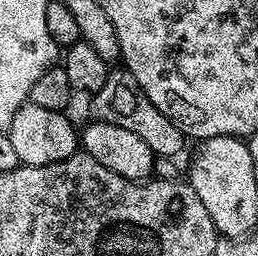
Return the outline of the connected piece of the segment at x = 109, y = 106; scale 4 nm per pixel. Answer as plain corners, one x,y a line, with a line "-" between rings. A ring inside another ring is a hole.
115,67
108,72
105,87
97,91
90,98
91,117
97,121
113,123
117,127
125,127
125,131
133,131
144,143
149,146
149,151
155,153
156,158
175,157
183,149
185,138
183,133
168,117
161,115
153,103
149,103
149,95
141,91
137,79
125,67
-
119,68
119,69
115,69

